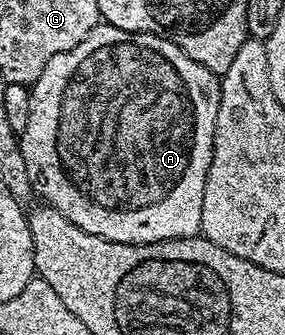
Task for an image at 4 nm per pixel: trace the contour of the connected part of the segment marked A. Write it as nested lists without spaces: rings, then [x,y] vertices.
[[[99,24],[89,33],[87,40],[75,44],[75,48],[67,52],[59,52],[59,56],[54,56],[47,68],[43,68],[39,80],[31,87],[31,116],[27,119],[27,128],[20,134],[19,141],[23,160],[27,164],[27,176],[34,191],[38,195],[41,193],[48,205],[63,212],[63,216],[67,216],[71,224],[103,240],[147,244],[166,242],[172,238],[198,237],[203,220],[203,184],[207,184],[207,168],[211,168],[220,95],[220,77],[203,68],[203,64],[191,60],[191,56],[187,56],[187,52],[183,52],[171,40],[161,38],[158,34],[132,34],[123,28]]]

